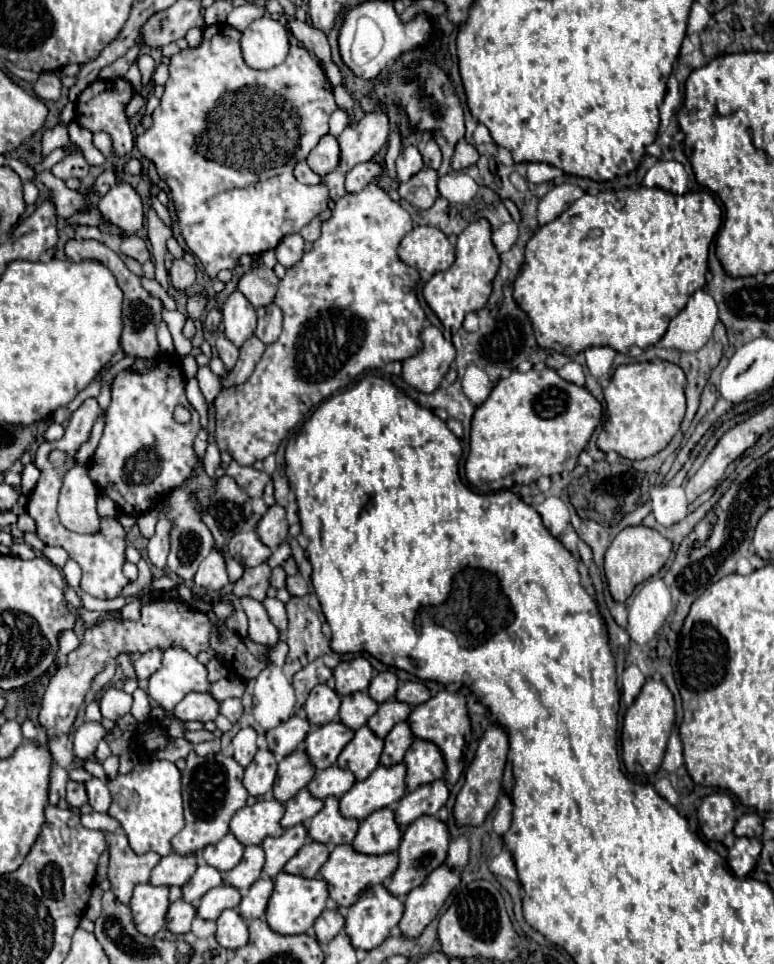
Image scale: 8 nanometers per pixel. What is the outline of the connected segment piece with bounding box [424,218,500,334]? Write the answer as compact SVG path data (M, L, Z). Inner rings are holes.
M486 218L472 222L458 236L454 264L444 272L436 272L424 286L424 298L426 298L428 306L436 312L436 316L440 318L440 322L444 324L444 330L448 334L452 334L454 330L460 328L460 324L468 312L478 312L488 302L492 280L500 268L500 256L490 240L490 232L492 230L490 230L490 224Z

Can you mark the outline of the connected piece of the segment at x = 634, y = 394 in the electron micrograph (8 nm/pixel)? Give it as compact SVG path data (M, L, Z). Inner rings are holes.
M634 362L618 366L604 390L608 416L598 436L598 448L602 452L614 450L628 460L644 460L664 450L680 430L684 418L684 384L684 370L672 362Z

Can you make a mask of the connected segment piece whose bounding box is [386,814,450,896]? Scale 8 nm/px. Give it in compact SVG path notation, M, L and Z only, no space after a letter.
M428 814L420 816L416 822L412 822L404 830L404 836L402 836L402 842L400 842L400 848L398 848L400 864L398 864L398 870L392 874L386 888L396 896L404 896L412 888L420 886L426 880L426 876L446 860L448 846L450 846L450 832L448 832L446 822L442 822L434 816L428 816Z

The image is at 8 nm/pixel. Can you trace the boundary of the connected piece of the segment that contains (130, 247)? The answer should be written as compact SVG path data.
M124 236L122 238L122 246L120 246L120 252L124 256L130 256L134 260L138 260L140 264L144 264L148 258L150 258L150 252L146 248L146 242L138 236Z

